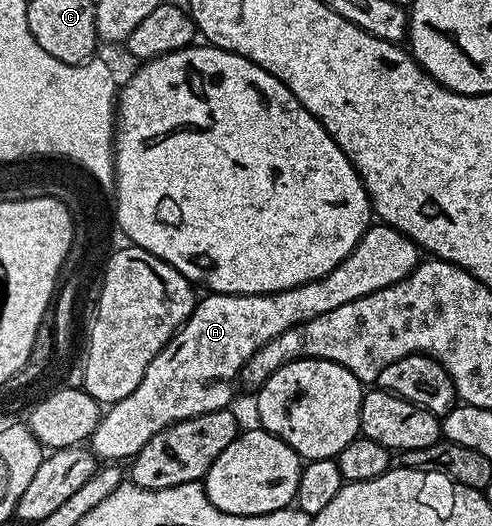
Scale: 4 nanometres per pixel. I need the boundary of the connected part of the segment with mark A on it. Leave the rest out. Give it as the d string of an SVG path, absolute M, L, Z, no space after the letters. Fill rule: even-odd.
M373 223L358 239L354 251L334 267L322 279L314 279L310 283L302 283L298 287L290 287L277 293L208 293L197 300L190 319L178 332L154 355L150 367L146 367L146 375L142 375L142 383L126 395L118 403L107 406L103 410L98 427L90 438L90 448L97 458L104 463L124 463L135 457L158 431L170 427L179 421L185 421L198 415L206 415L210 411L227 409L232 401L232 381L239 378L244 365L270 339L282 335L282 331L290 331L295 325L306 323L310 319L318 319L318 315L326 315L326 311L335 311L345 303L354 303L354 299L362 299L366 295L374 295L374 291L382 291L402 279L406 279L422 260L422 250L402 231L383 223Z

